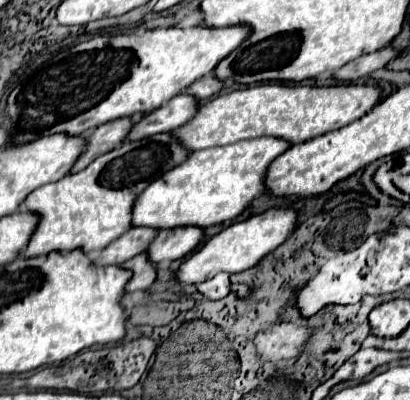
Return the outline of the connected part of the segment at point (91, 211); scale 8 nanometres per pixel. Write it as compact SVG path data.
M157 134L141 140L139 144L123 142L119 148L107 152L107 156L93 160L93 164L83 172L67 174L57 182L37 188L21 204L21 210L37 214L39 218L33 236L21 256L31 258L77 248L87 256L95 256L89 252L101 252L107 244L111 244L117 236L131 228L131 208L137 194L147 184L151 184L151 180L155 180L165 170L181 164L185 158L187 152L175 138L171 138L171 134Z

